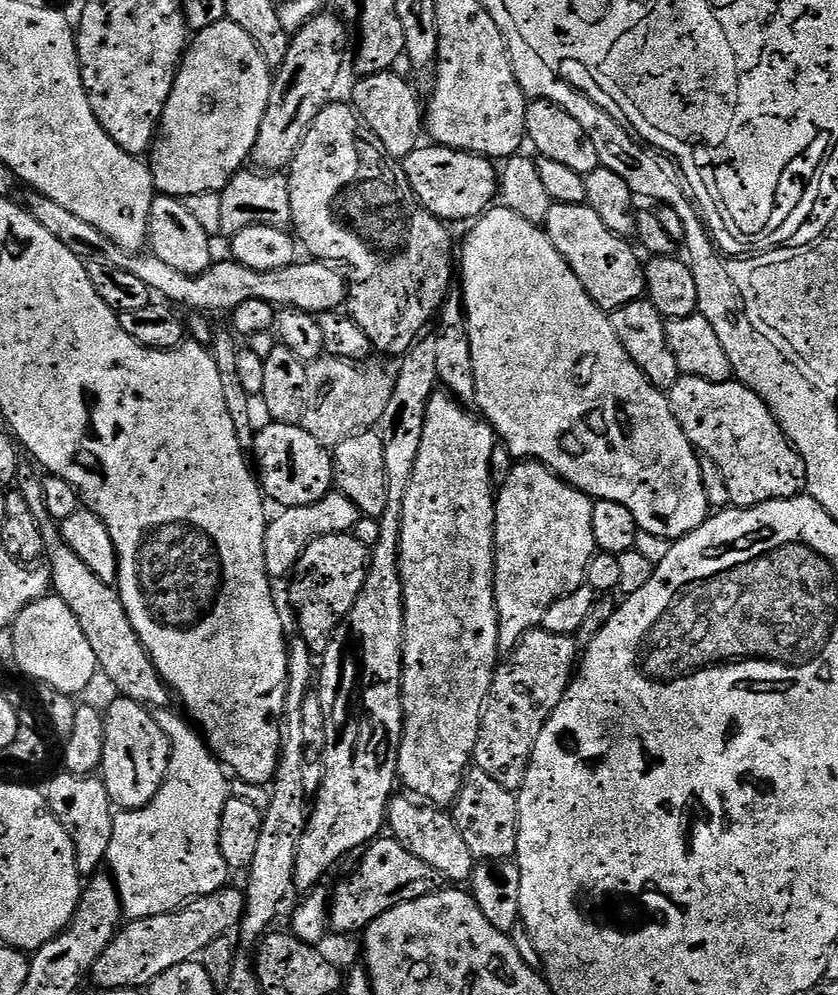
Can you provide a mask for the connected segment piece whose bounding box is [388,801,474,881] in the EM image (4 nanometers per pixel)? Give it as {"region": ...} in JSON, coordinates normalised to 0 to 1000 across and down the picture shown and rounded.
{"region":[[[473,805],[464,811],[463,830],[468,832],[469,841],[476,846],[498,855],[505,865],[518,866],[521,877],[532,876],[539,884],[557,885],[562,881],[562,872],[566,861],[553,845],[550,836],[544,830],[543,823],[530,819],[526,813],[504,809],[501,811],[492,806]]]}

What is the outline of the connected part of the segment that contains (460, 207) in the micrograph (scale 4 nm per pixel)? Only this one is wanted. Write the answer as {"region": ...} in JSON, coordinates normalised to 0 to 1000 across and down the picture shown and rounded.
{"region":[[[499,147],[480,161],[481,180],[490,187],[502,207],[531,223],[563,223],[576,217],[594,197],[593,166],[584,158],[569,157],[567,153],[548,153],[524,147],[506,148]]]}

